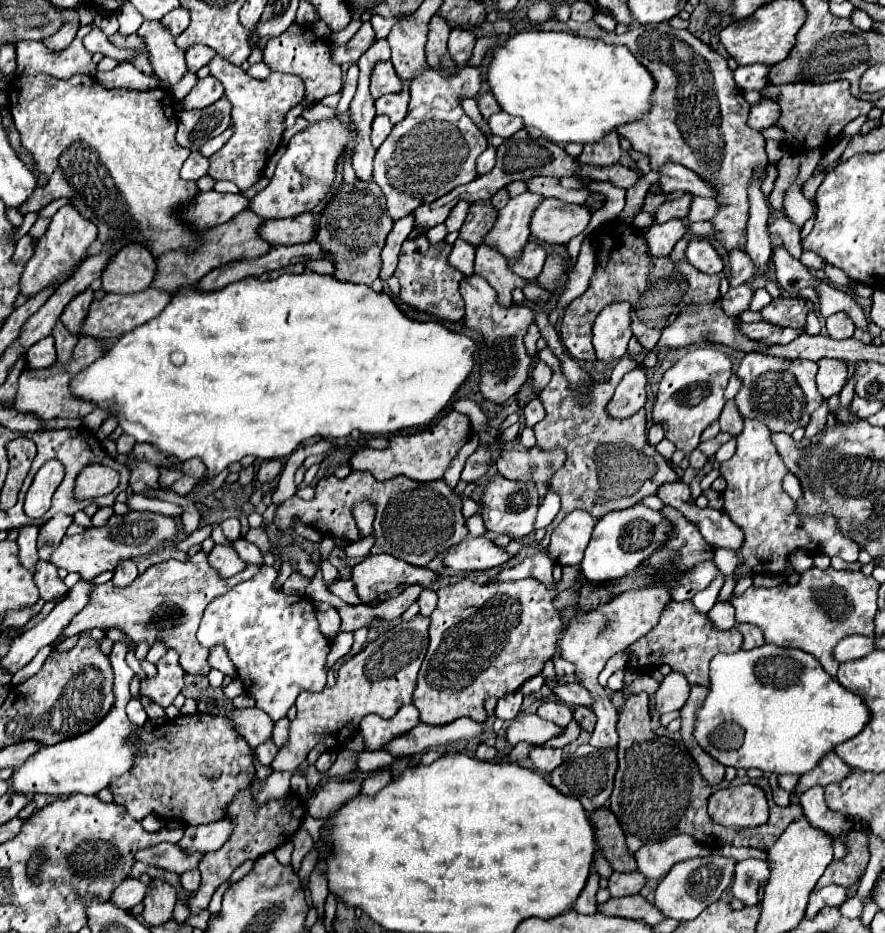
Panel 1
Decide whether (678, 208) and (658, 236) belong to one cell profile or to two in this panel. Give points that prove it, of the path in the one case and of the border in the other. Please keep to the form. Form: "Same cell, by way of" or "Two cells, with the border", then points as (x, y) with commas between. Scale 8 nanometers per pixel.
Two cells, with the border (656, 222), (660, 225), (663, 225), (663, 223), (667, 223), (667, 221), (670, 221), (671, 219), (682, 219), (685, 223), (687, 223)

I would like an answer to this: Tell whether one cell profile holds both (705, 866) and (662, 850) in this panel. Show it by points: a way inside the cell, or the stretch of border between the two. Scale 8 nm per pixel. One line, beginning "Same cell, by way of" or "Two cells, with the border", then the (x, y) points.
Two cells, with the border (662, 880), (676, 864), (696, 859), (697, 857), (708, 857), (711, 855)

